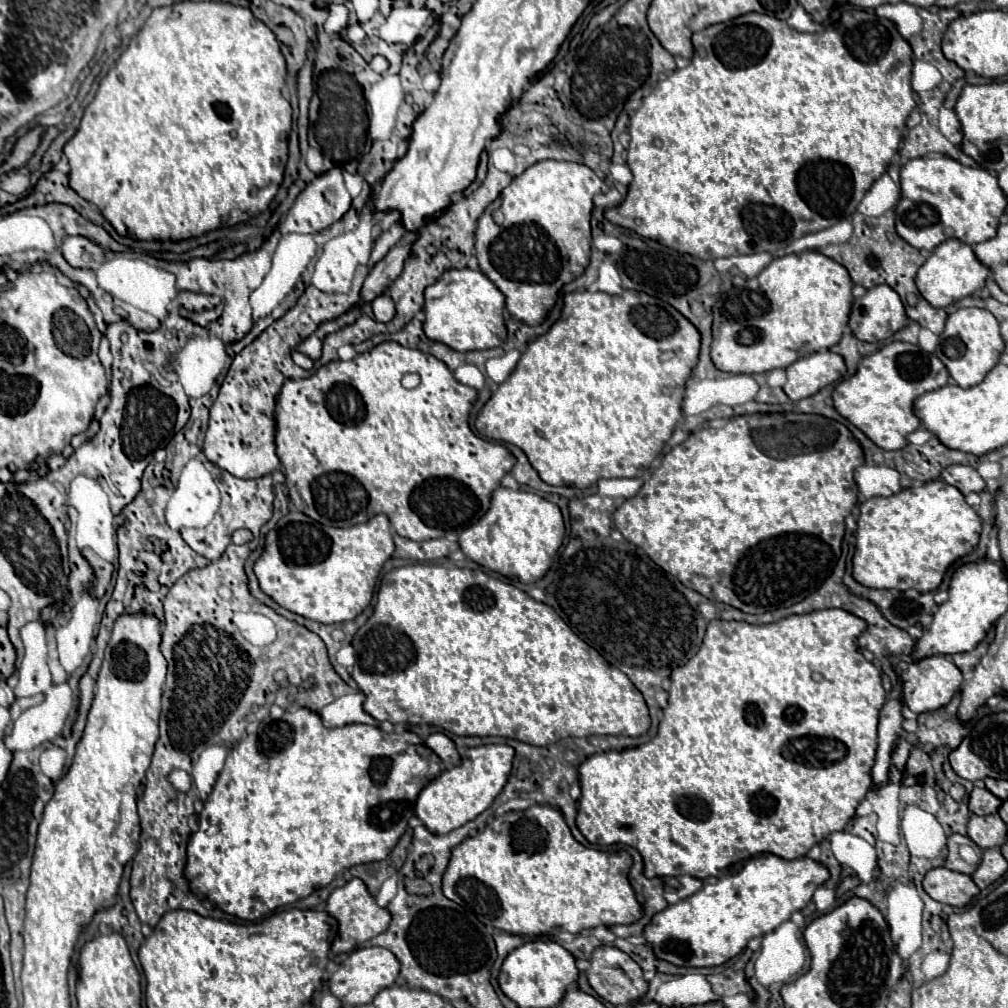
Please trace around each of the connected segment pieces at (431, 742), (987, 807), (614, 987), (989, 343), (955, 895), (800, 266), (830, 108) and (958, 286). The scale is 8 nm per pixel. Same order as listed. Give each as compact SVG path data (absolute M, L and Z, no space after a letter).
M433 733L433 735L429 735L427 739L425 739L425 745L445 763L445 765L457 765L457 763L461 763L461 759L459 759L459 753L457 753L457 747L455 747L455 743L447 737L447 735L443 735L443 733Z
M975 787L969 795L969 811L975 815L991 815L999 809L1001 799L997 799L991 791Z
M601 945L593 951L591 967L585 975L593 991L613 1005L637 1001L647 993L641 967L627 953L611 945Z
M957 309L947 317L945 331L941 333L941 347L937 349L937 357L947 367L951 379L967 389L983 381L983 377L997 365L1003 353L1003 339L999 333L999 321L985 309Z
M935 867L923 877L923 889L935 901L965 907L977 893L979 887L973 883L969 875L951 871L947 867Z
M803 251L773 259L757 277L747 279L743 287L731 287L713 305L713 365L725 373L765 373L779 367L785 369L799 357L833 347L847 325L851 289L853 283L845 267L819 251Z
M855 9L847 19L845 27L825 29L823 33L799 33L791 29L785 21L763 15L745 13L733 21L711 25L691 37L695 55L685 69L675 69L663 81L655 85L649 97L643 99L641 107L629 119L631 143L627 149L627 165L633 173L627 197L621 205L607 209L605 219L635 231L645 239L659 241L679 253L689 253L699 259L717 259L731 255L749 255L759 251L777 251L787 243L821 229L827 229L841 219L855 213L867 189L879 179L899 149L901 133L909 113L915 109L913 89L911 89L911 47L901 39L897 27L889 19L881 19L875 13Z
M945 239L941 245L937 245L931 251L931 257L921 265L917 271L915 283L921 293L921 297L933 305L933 307L949 307L955 301L973 295L985 285L985 279L989 275L989 269L983 267L977 257L973 255L973 249L957 239Z

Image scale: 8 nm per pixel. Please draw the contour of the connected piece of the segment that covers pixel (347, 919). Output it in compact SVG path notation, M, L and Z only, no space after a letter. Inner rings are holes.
M351 879L347 885L343 887L337 887L329 899L327 899L327 907L325 911L337 919L339 923L339 931L337 931L337 937L335 941L331 943L331 951L335 955L339 953L349 953L353 951L355 947L359 947L361 943L377 937L381 931L385 931L385 927L389 925L389 913L387 909L379 907L375 903L375 899L371 897L371 893L367 891L365 883L361 879Z

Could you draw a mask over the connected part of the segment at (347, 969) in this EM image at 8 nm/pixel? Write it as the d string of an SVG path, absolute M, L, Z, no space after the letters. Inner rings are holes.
M367 947L367 949L357 949L347 955L347 959L339 965L337 971L333 971L329 979L329 991L343 1003L343 1005L365 1005L371 1003L373 997L395 983L399 975L399 961L397 957L383 949L383 947Z

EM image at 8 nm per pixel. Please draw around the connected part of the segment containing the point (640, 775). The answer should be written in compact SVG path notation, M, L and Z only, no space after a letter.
M823 609L805 615L791 615L767 625L749 625L743 621L711 621L701 649L683 667L673 669L669 705L663 709L663 719L657 729L657 737L645 745L605 751L591 755L579 767L581 799L577 813L577 827L583 837L593 845L609 846L623 843L635 847L643 857L645 877L677 877L691 875L697 879L717 877L725 867L761 855L773 853L781 859L793 861L805 857L805 853L833 831L843 831L849 819L855 815L857 803L873 785L871 769L875 765L877 751L877 723L879 711L887 699L881 687L879 671L857 651L857 637L863 633L865 621L849 615L843 609Z

